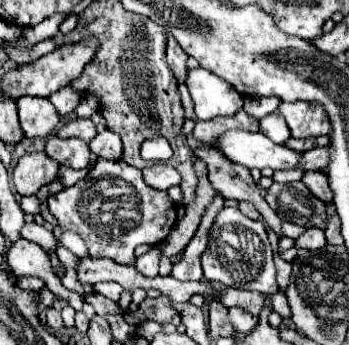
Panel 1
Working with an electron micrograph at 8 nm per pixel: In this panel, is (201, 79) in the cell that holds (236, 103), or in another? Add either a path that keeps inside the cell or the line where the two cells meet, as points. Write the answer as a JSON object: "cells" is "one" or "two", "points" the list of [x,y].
{"cells":"one","points":[[218,96]]}

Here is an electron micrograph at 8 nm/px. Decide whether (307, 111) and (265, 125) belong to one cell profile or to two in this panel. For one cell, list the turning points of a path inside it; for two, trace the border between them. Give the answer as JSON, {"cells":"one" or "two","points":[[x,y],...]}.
{"cells":"two","points":[[278,109],[282,113],[282,116],[285,118],[286,124],[288,124],[288,128],[291,132],[291,137]]}

